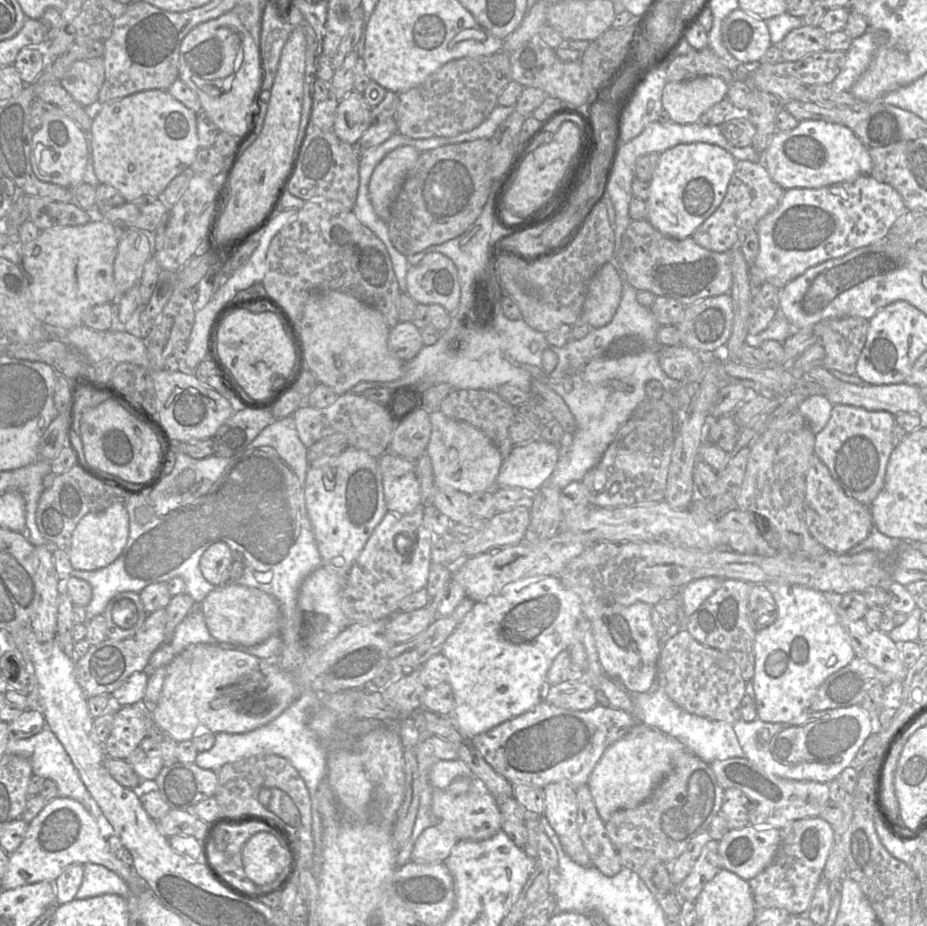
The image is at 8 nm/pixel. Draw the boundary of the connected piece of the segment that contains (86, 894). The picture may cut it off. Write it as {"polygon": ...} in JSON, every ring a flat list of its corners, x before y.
{"polygon":[[86,863,83,865,82,883,75,895,76,899,90,898,103,894,116,894,127,900,131,893,127,883,115,872,103,865]]}

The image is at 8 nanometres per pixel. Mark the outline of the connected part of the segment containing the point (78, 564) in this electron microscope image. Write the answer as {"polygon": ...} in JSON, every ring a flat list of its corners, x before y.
{"polygon":[[114,503,103,511,85,515,76,526,69,551,73,569,93,571,111,564,124,549,129,536,129,515,124,503]]}

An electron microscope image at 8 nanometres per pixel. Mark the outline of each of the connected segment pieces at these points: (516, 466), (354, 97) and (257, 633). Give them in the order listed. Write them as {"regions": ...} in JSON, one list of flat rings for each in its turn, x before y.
{"regions":[[[539,438,514,445,503,460,496,487,521,488,533,493,550,480,558,459,559,446]],[[350,92,338,101,332,132,343,142,353,145,372,125,370,111,362,93]],[[243,584,215,586,200,603,197,604,203,613,206,626,217,643,250,647,257,645,271,636,279,636,280,610,276,600,269,594]]]}

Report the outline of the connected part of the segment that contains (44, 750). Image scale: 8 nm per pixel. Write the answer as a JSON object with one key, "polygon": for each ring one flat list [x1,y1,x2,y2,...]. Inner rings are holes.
{"polygon":[[48,728,29,738,10,739,6,745,4,754,14,754,25,757,32,766,34,775,45,779,52,779,58,788,58,797,69,797,80,802,86,809,89,799,92,798,89,791,83,784,71,758,66,753,64,747,55,734]]}

